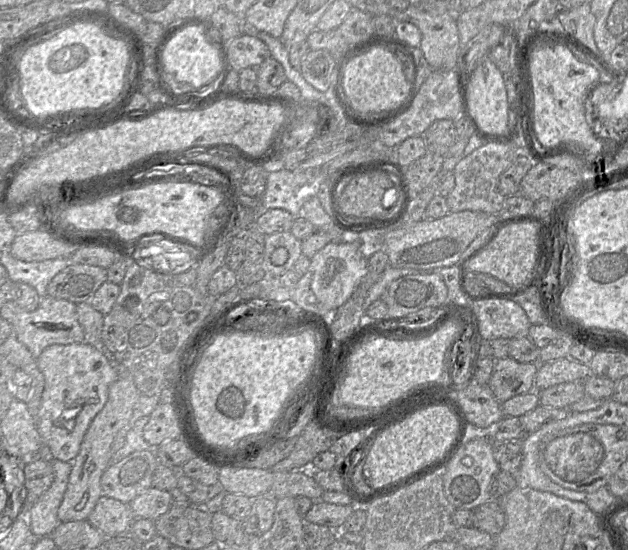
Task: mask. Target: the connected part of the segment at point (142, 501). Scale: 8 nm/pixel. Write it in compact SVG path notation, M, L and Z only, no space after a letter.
M150 487L129 504L136 518L156 520L171 508L173 497L169 491Z

